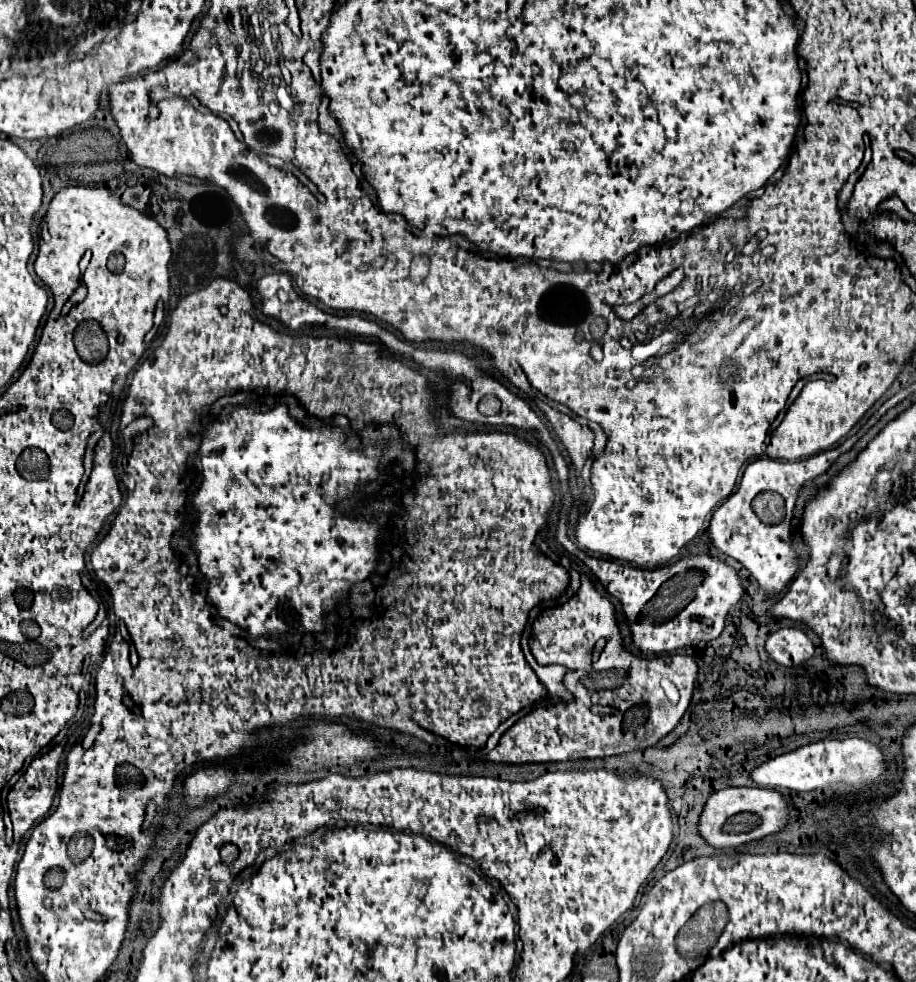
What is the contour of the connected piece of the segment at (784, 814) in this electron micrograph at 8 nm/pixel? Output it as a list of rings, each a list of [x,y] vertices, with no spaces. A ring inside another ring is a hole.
[[[758,786],[750,788],[724,788],[714,792],[700,814],[698,834],[712,848],[736,848],[740,844],[760,840],[768,834],[784,830],[788,824],[788,806],[782,794]]]

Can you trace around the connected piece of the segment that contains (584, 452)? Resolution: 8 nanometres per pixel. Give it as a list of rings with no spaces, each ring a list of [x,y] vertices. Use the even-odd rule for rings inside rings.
[[[539,407],[549,421],[556,437],[570,454],[572,465],[578,472],[582,470],[586,458],[594,446],[594,432],[588,426],[578,424],[575,419],[559,412],[553,407]]]

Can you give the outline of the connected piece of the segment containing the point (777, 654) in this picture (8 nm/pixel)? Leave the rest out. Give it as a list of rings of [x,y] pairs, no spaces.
[[[782,628],[766,642],[768,654],[782,666],[796,666],[812,656],[812,642],[800,628]]]

